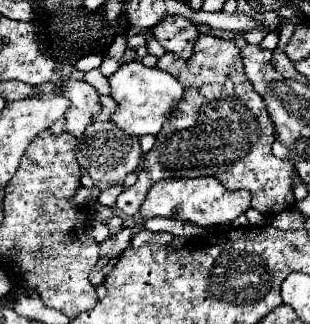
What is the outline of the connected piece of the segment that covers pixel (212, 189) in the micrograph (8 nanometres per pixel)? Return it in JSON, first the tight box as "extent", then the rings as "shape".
{"extent":[141,177,251,227],"shape":[[[197,177],[197,179],[163,179],[155,183],[143,205],[141,205],[141,217],[153,219],[153,217],[173,217],[181,221],[191,221],[201,227],[213,227],[213,225],[225,225],[237,219],[241,213],[249,209],[251,195],[249,191],[229,191],[225,189],[215,177]]]}

